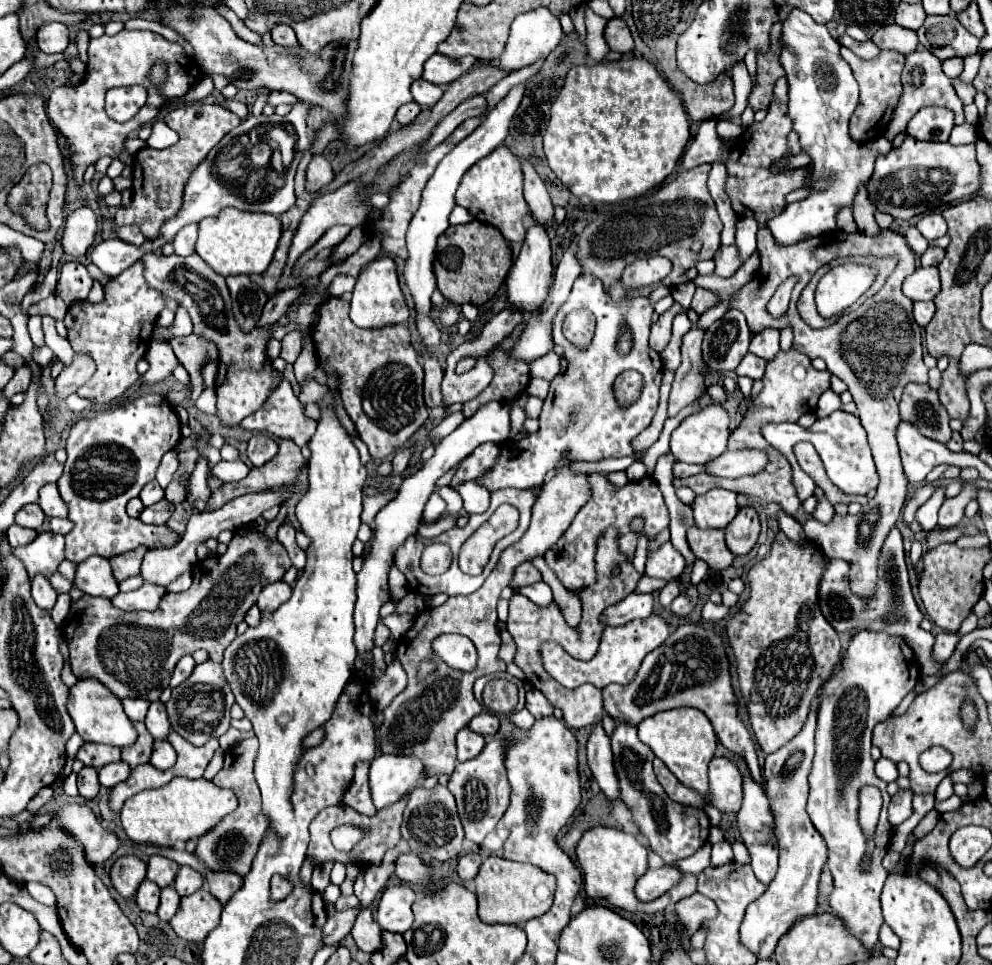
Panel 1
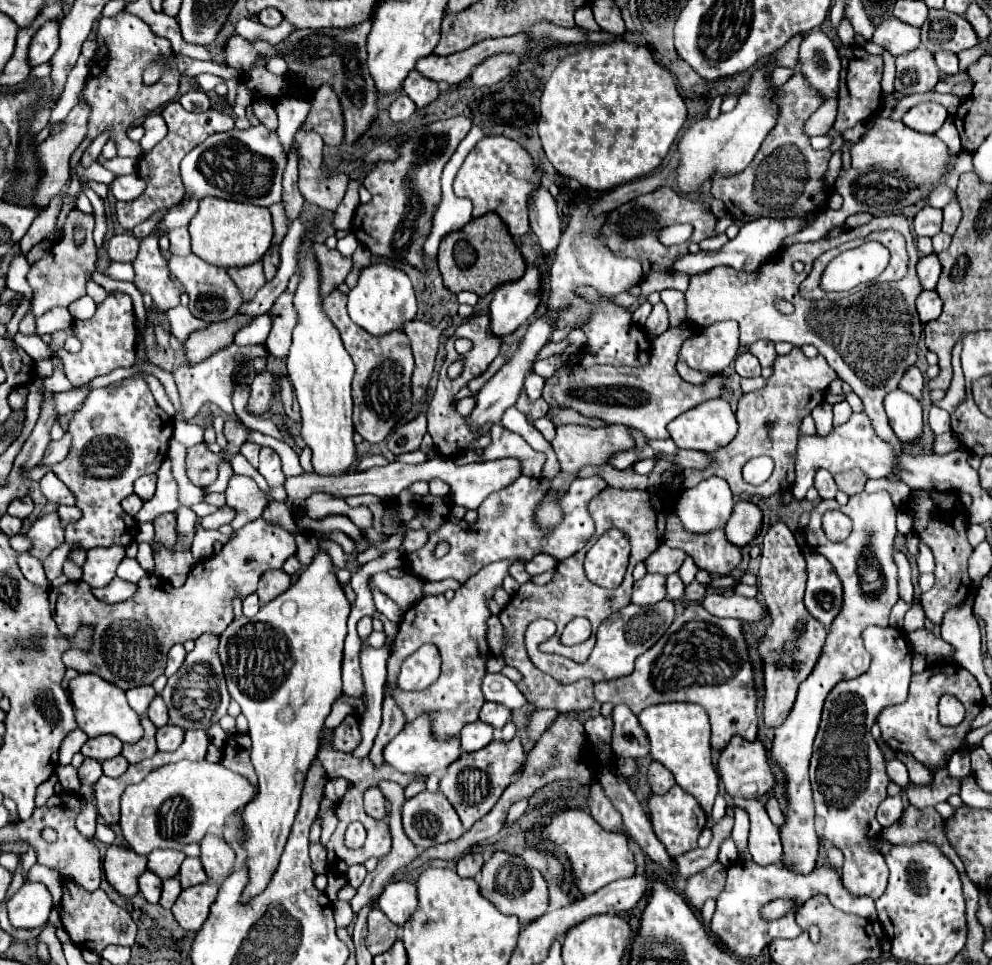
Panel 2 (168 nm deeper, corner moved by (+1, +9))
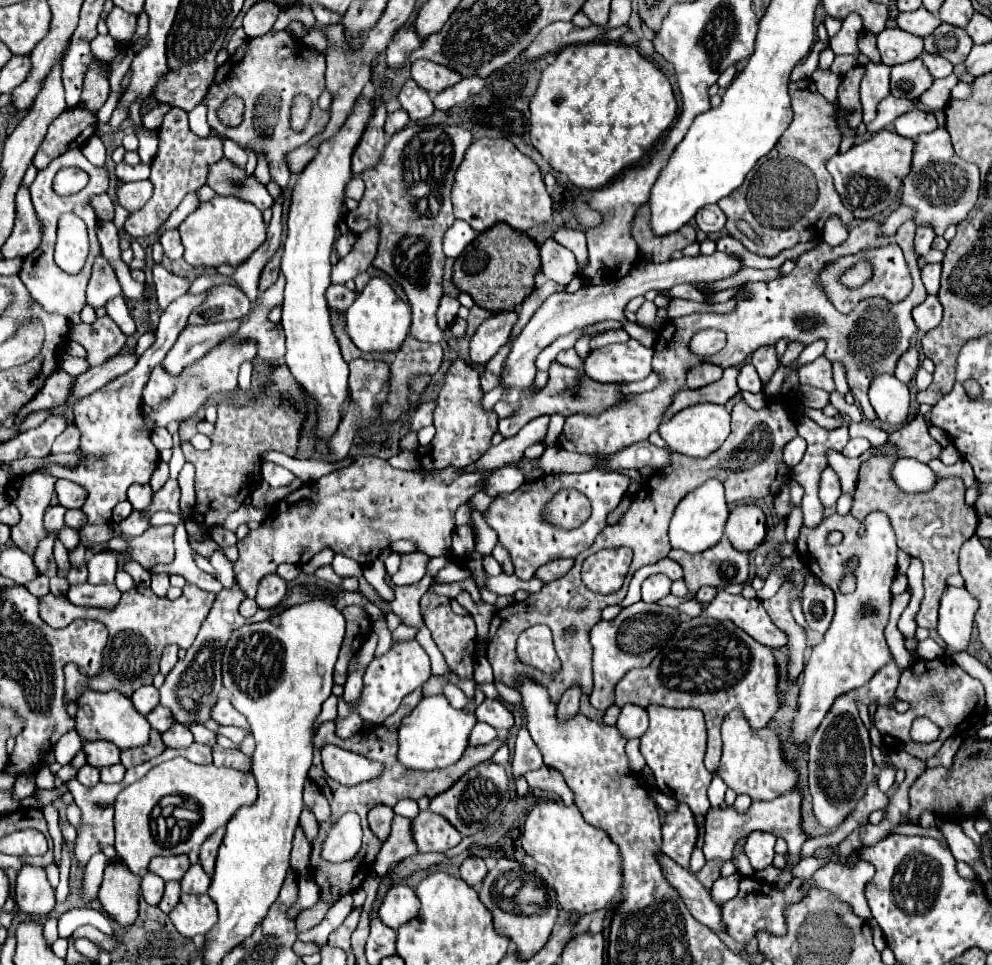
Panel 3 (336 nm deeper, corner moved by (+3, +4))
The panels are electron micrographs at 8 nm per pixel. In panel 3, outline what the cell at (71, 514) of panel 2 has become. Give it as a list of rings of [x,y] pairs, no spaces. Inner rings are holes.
[[[66,510],[66,526],[80,530],[82,526],[86,526],[86,516],[82,510]]]

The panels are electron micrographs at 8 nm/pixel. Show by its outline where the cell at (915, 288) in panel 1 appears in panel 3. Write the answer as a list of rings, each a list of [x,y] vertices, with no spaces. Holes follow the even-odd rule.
[[[924,264],[924,268],[922,268],[922,282],[924,282],[928,294],[938,294],[940,270],[942,270],[940,264]]]

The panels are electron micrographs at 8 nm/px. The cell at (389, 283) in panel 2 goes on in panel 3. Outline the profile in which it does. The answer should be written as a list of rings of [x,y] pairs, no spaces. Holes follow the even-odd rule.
[[[372,278],[346,312],[346,328],[362,352],[398,350],[410,330],[410,304],[402,302],[384,278]]]

